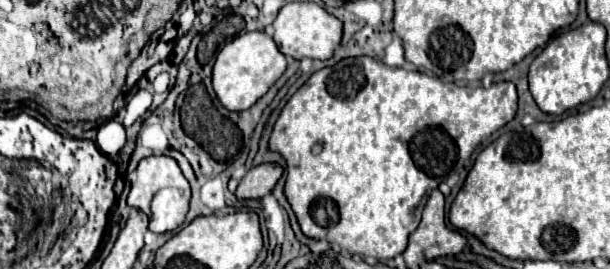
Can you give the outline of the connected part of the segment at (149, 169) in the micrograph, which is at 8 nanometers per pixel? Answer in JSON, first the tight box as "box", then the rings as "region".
{"box":[128,155,190,233],"region":[[[152,155],[140,161],[136,169],[136,181],[132,183],[132,189],[128,193],[128,205],[144,211],[150,217],[150,231],[164,233],[180,227],[188,213],[188,201],[190,201],[190,185],[182,175],[176,159],[168,155],[160,157]]]}

